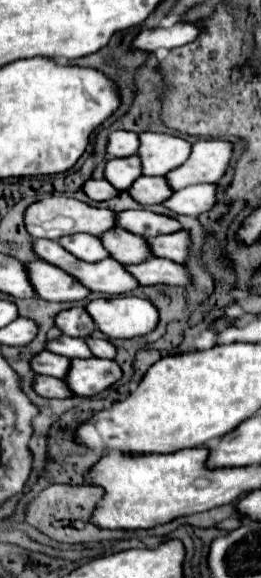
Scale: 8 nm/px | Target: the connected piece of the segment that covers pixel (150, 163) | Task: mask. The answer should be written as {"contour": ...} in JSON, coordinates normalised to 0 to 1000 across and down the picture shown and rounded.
{"contour":[[[559,227],[536,234],[529,268],[544,272],[544,303],[636,303],[651,292],[690,289],[728,272],[736,247],[644,234]]]}

